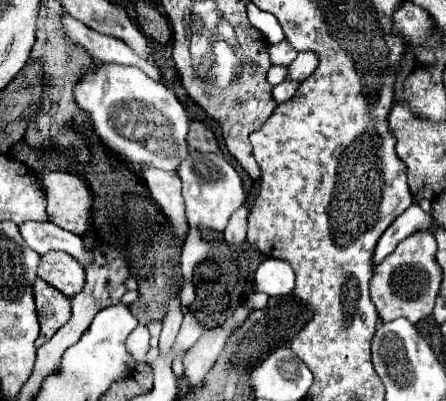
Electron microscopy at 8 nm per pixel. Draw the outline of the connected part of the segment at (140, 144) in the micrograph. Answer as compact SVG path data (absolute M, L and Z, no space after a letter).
M97 64L91 72L81 76L81 80L75 84L73 96L81 112L89 116L91 128L99 140L113 152L129 158L133 164L145 162L175 172L179 162L187 158L187 112L169 88L153 82L139 68Z

